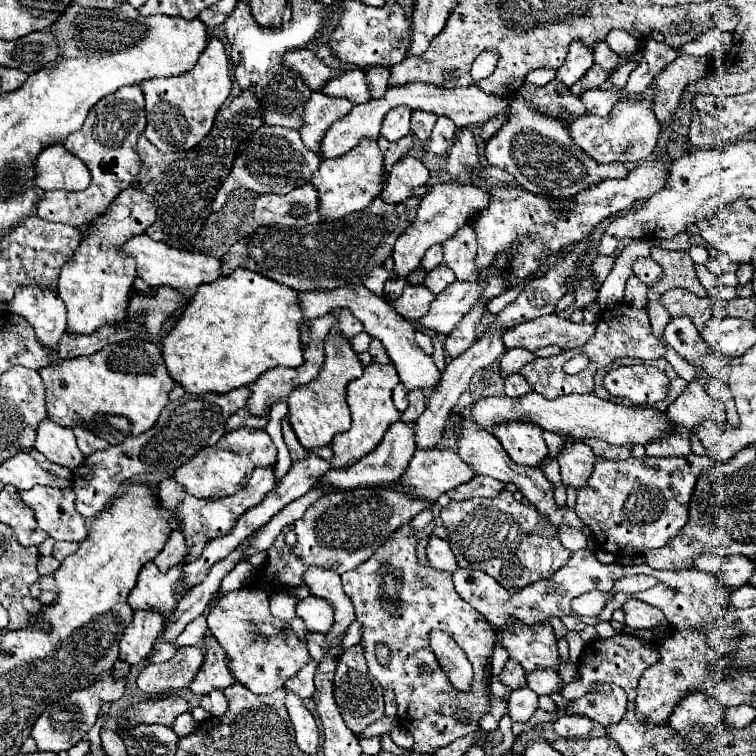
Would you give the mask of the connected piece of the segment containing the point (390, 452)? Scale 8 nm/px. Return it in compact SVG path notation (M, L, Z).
M397 420L393 426L389 426L387 434L383 436L383 442L371 454L363 456L359 462L355 462L355 466L349 466L347 470L329 470L319 480L317 488L347 490L347 488L359 488L359 486L395 482L403 474L403 470L407 468L407 464L409 464L409 460L411 460L411 456L413 456L415 450L417 450L417 444L415 444L415 422Z

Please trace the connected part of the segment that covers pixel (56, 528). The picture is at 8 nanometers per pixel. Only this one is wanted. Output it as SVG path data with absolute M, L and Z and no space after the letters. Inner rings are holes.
M33 486L31 490L23 490L21 498L27 506L31 506L35 510L35 518L39 522L39 526L53 536L55 540L67 540L67 542L83 542L89 534L87 530L87 522L85 518L75 510L75 492L71 490L59 490L53 486Z

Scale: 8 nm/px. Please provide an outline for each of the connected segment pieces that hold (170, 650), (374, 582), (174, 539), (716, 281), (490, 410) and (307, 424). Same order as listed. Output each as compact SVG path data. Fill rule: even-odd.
M157 640L155 646L153 646L153 654L151 654L149 662L165 662L165 660L169 660L169 658L175 654L175 650L177 650L177 648L175 648L173 644Z
M405 524L367 562L341 574L341 580L345 594L355 606L355 620L363 624L359 644L365 650L369 672L379 680L383 690L395 692L397 720L413 734L413 752L435 754L453 740L479 730L479 716L483 716L489 706L487 690L491 682L495 640L491 626L475 610L471 610L459 594L455 594L451 574L431 566L421 566L415 546L417 536L411 532L409 524ZM431 628L445 630L467 652L475 672L469 692L459 692L441 670L427 640ZM377 642L391 648L391 660L387 666L381 666L375 658ZM417 664L427 664L433 672L421 674ZM457 714L465 714L465 720L459 720Z
M173 530L173 532L169 534L167 544L165 544L163 550L153 558L153 562L155 562L155 566L157 566L161 572L167 572L171 566L179 564L185 556L187 556L187 546L185 546L183 534L181 534L179 530Z
M697 264L695 270L697 270L697 276L699 276L699 282L701 282L705 288L717 288L717 286L721 286L721 278L715 276L715 274L711 274L711 272L707 270L707 266Z
M531 390L519 398L509 398L509 396L481 398L471 406L471 420L485 430L493 430L501 422L523 420L523 418L531 418L541 428L557 432L563 438L565 436L571 436L571 438L595 436L615 446L623 446L623 444L645 446L647 442L663 438L665 434L671 432L671 424L665 414L655 412L651 408L627 408L623 404L601 400L595 394L567 394L555 400L547 400L541 394L535 394L535 390Z
M329 334L325 340L325 364L319 376L305 386L297 386L287 398L289 422L305 450L331 444L335 434L345 432L351 426L351 412L345 400L345 386L351 380L359 378L361 374L363 374L363 364L355 354L355 350L351 348L351 342L341 334Z

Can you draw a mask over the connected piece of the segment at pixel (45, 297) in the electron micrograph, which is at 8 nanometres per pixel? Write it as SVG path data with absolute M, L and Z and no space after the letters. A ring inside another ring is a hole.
M23 286L15 292L13 300L7 304L7 310L11 314L23 316L33 326L41 346L51 352L49 366L63 362L57 352L57 344L67 328L67 310L63 310L63 302L57 292L39 290L35 286Z

